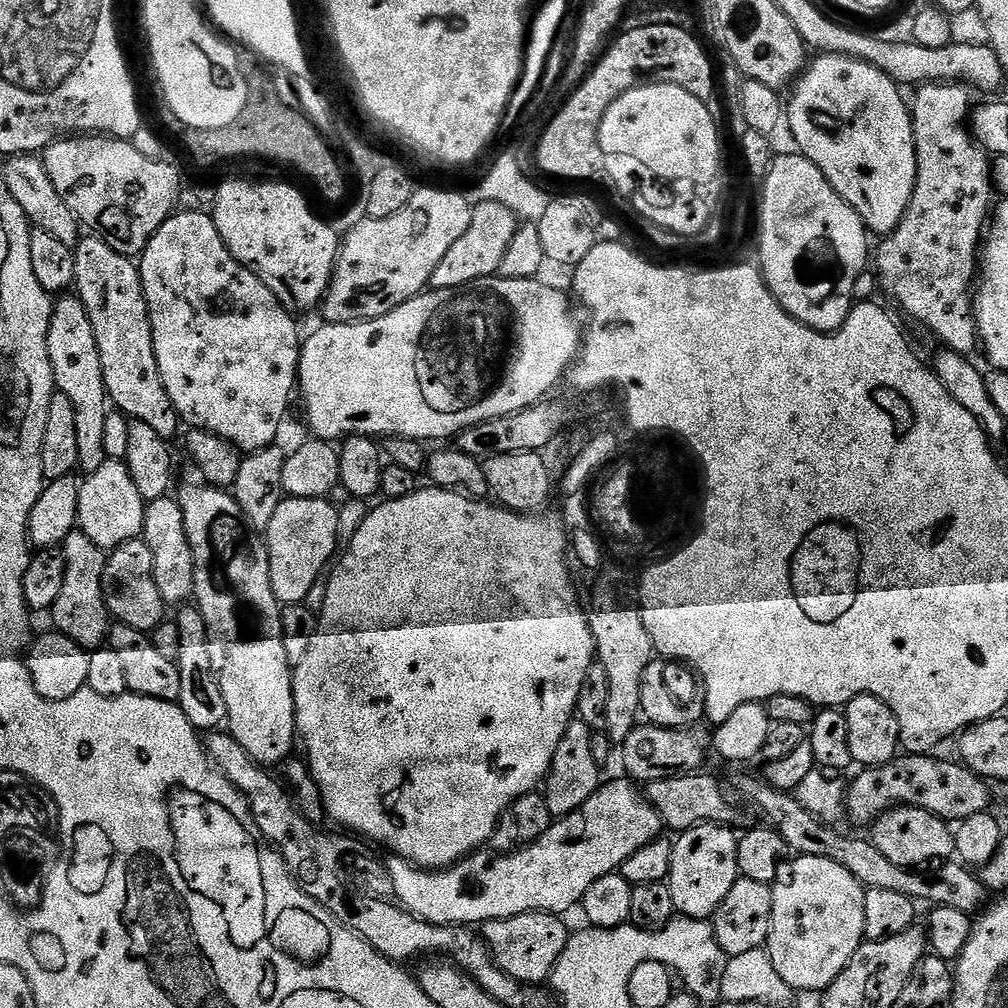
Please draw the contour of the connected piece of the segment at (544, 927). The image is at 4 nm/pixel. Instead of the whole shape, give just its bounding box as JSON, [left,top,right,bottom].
[482,912,570,986]

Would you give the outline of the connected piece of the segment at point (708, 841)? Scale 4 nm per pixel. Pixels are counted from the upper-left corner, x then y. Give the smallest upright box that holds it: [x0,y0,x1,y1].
[666,824,740,920]

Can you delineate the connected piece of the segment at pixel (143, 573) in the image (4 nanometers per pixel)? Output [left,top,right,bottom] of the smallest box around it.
[100,538,166,633]

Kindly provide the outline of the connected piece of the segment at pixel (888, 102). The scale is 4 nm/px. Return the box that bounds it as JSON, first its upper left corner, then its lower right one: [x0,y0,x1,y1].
[786,54,916,237]

